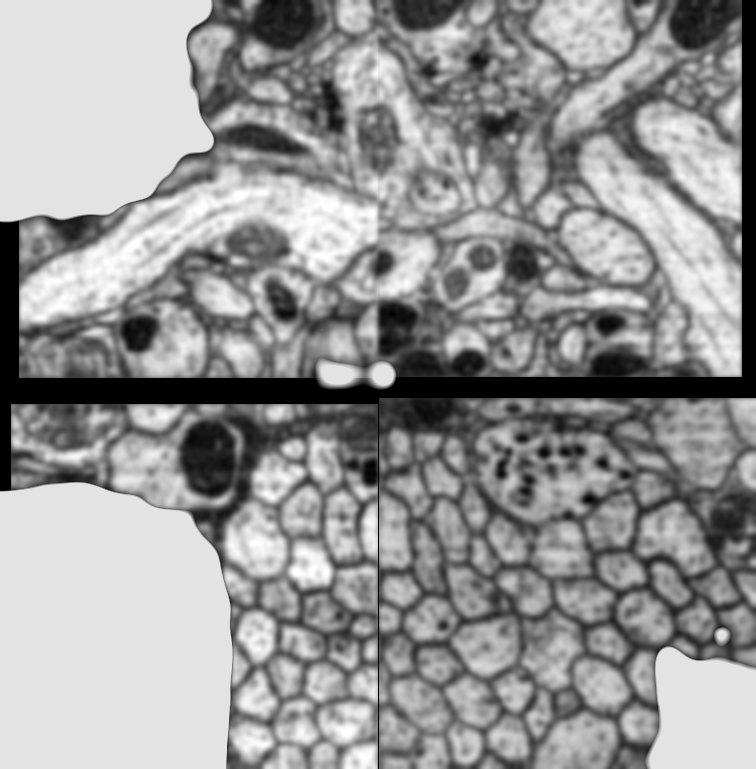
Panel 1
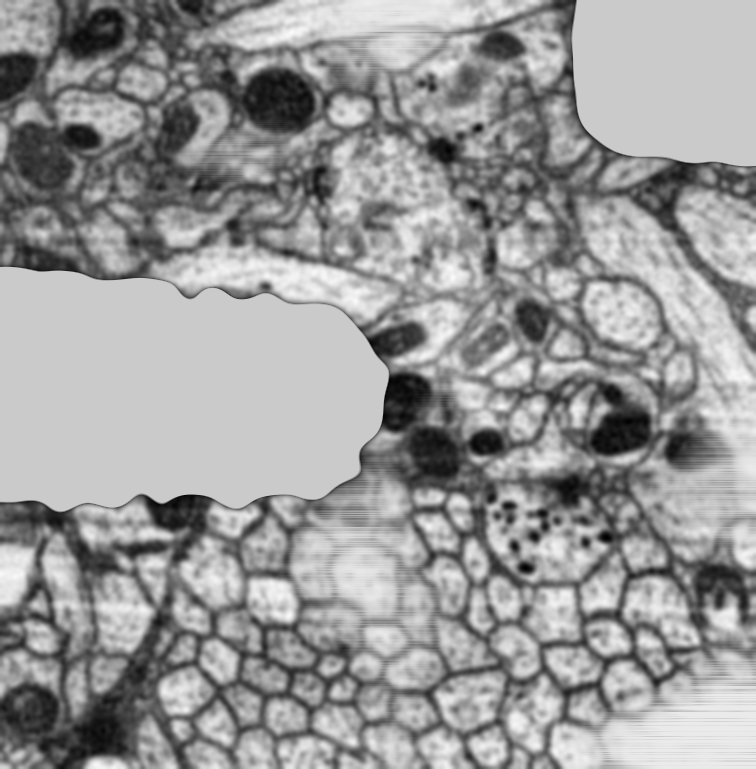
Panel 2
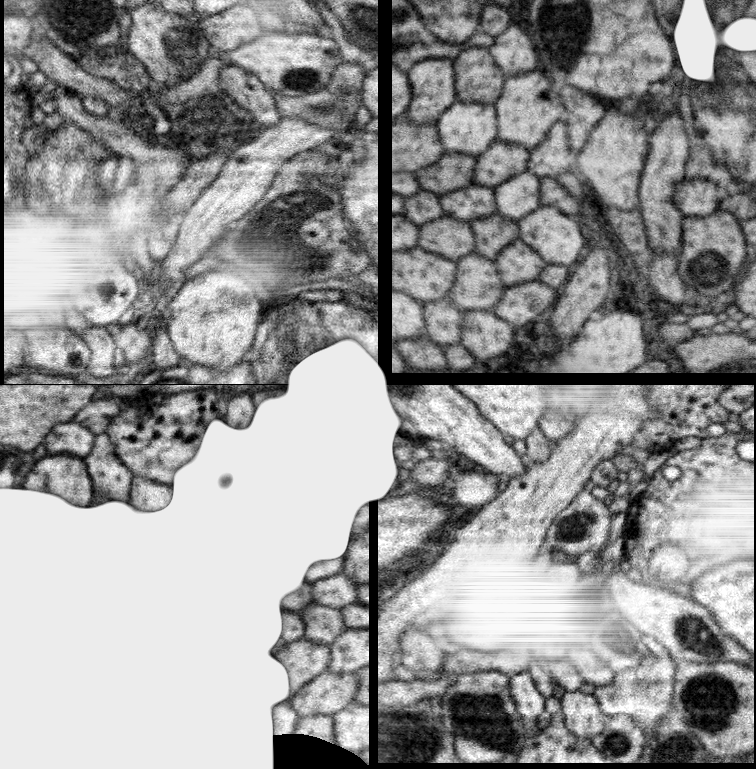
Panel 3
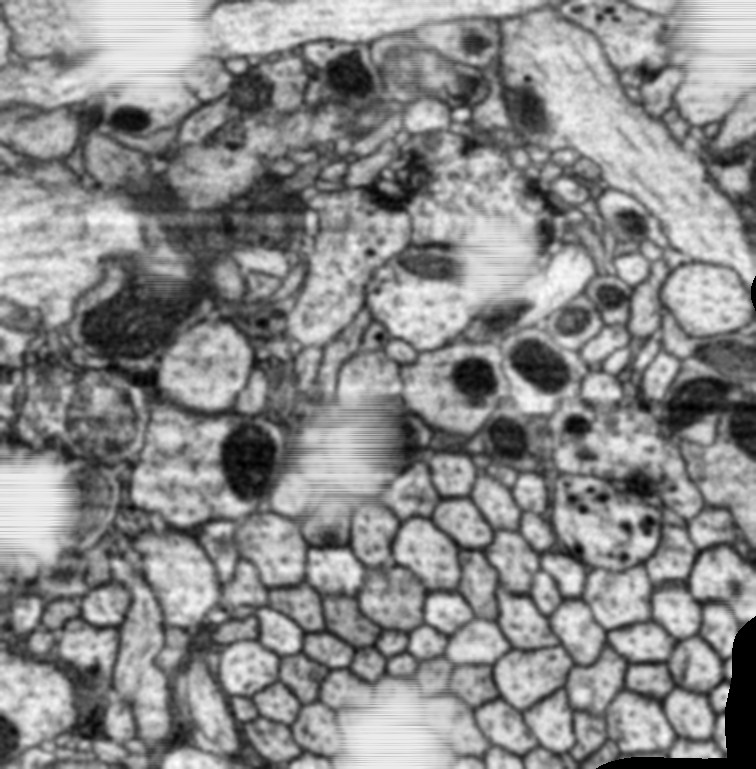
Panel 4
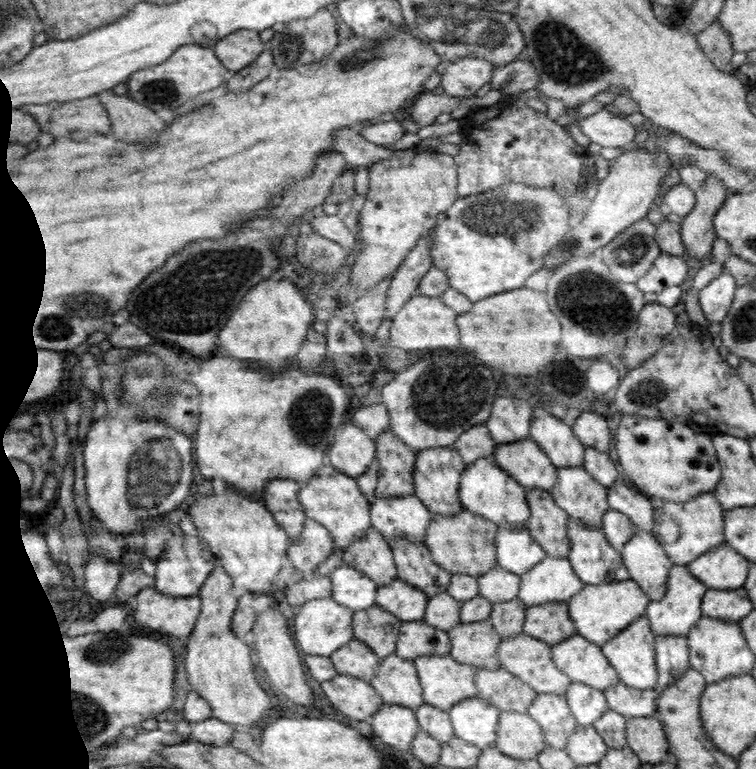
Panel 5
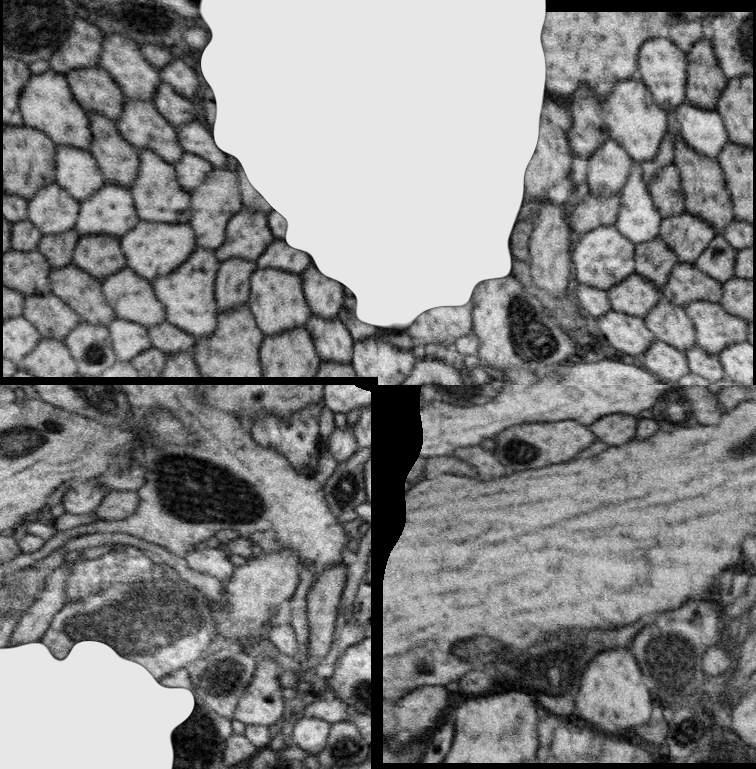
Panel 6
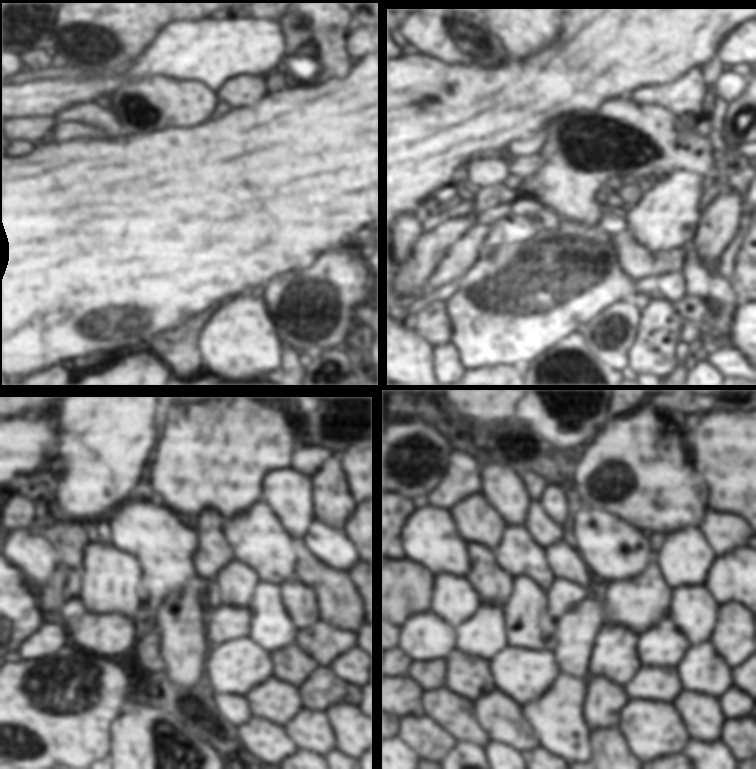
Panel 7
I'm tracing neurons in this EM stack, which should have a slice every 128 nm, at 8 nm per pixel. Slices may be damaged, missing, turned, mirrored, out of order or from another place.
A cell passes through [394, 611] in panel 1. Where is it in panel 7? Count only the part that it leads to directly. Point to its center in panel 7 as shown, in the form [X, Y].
[426, 637]

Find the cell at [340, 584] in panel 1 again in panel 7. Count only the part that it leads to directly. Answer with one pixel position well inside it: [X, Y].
[403, 587]

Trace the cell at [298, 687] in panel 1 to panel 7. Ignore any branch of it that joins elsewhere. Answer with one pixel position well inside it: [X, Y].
[292, 664]

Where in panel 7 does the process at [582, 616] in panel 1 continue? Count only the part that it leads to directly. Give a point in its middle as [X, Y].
[663, 646]

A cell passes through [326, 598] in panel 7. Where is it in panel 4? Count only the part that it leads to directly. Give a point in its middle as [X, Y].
[342, 616]

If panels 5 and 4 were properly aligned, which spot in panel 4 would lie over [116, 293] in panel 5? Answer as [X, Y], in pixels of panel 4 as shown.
[64, 313]

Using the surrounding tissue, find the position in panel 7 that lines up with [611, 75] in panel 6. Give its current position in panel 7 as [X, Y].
[239, 506]

